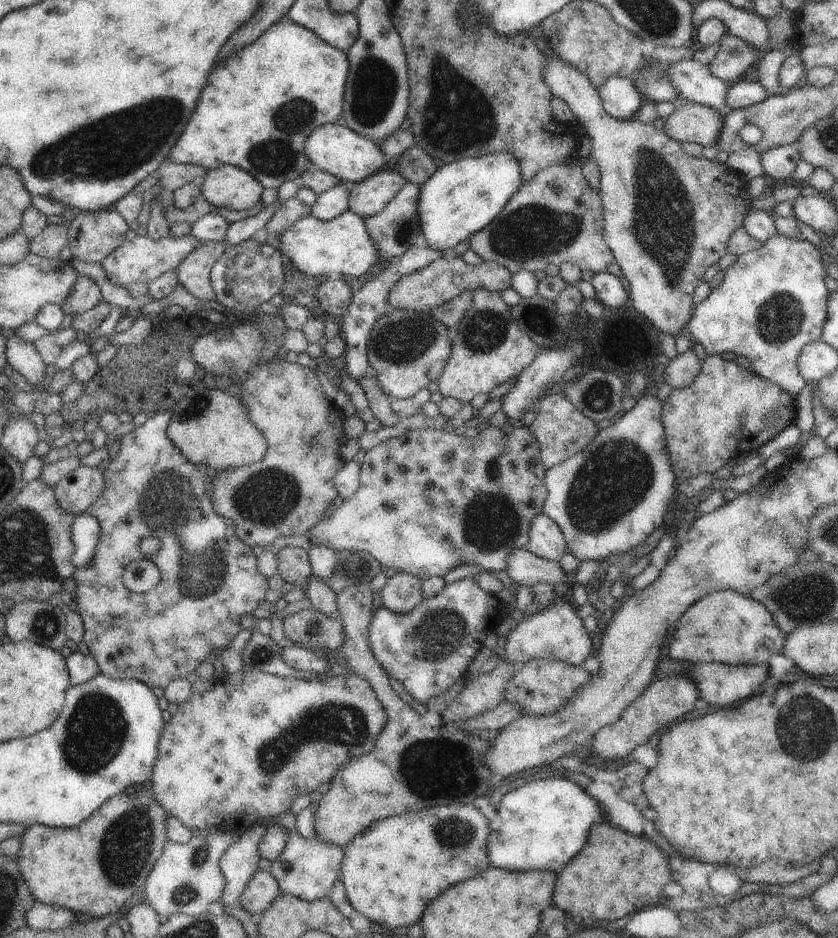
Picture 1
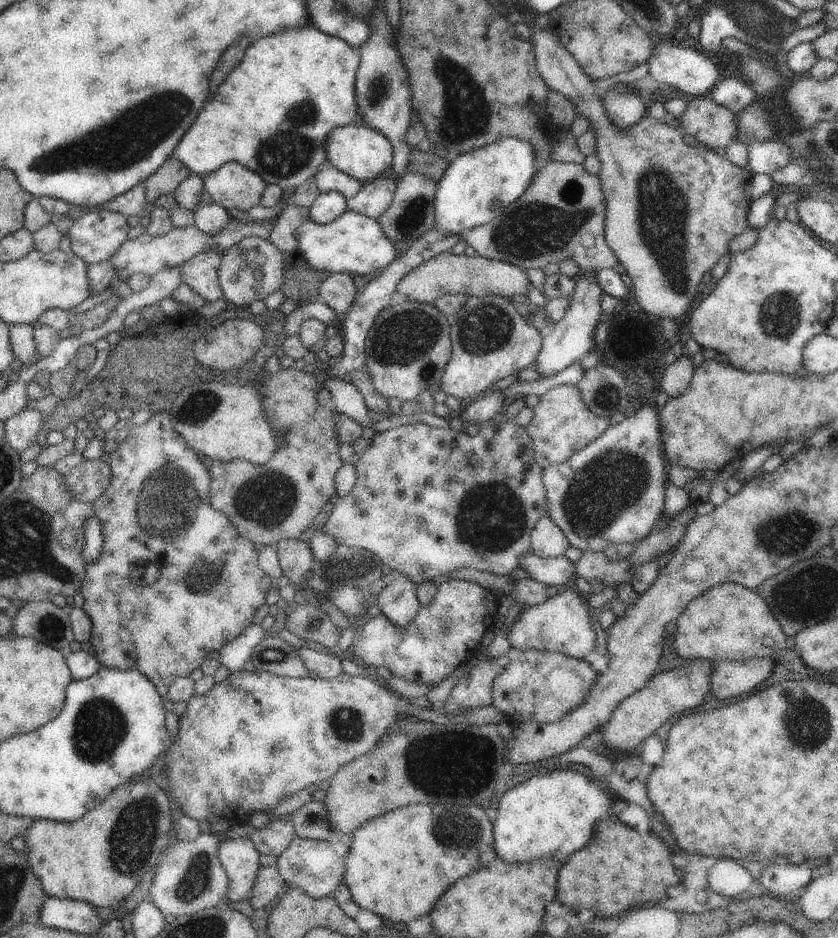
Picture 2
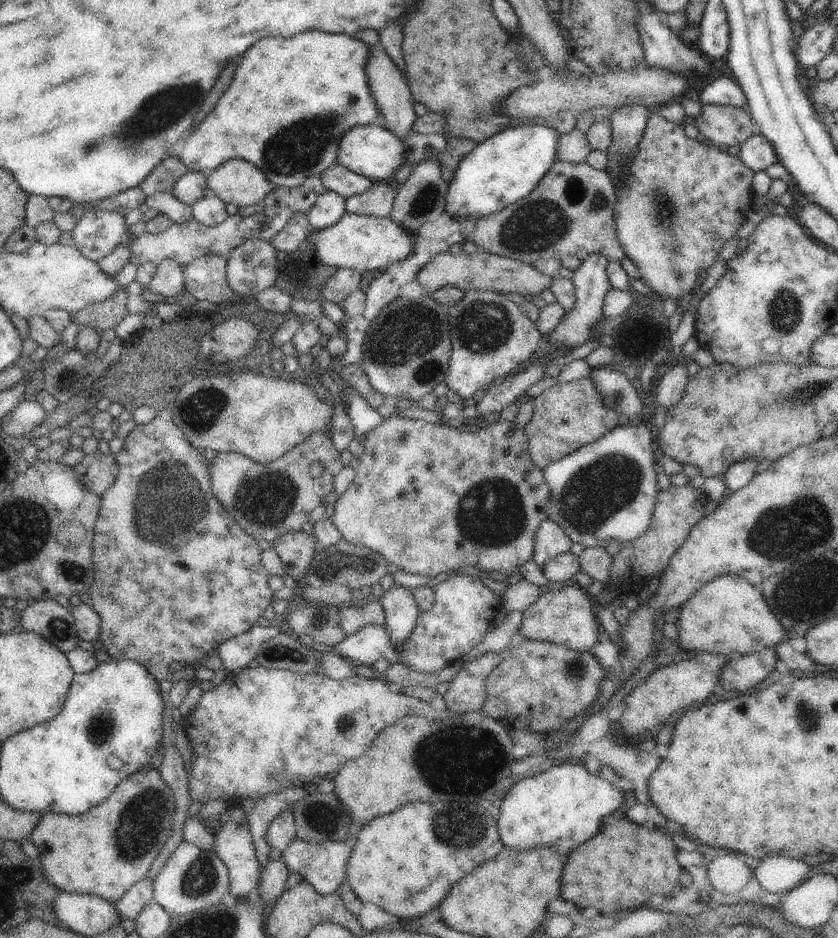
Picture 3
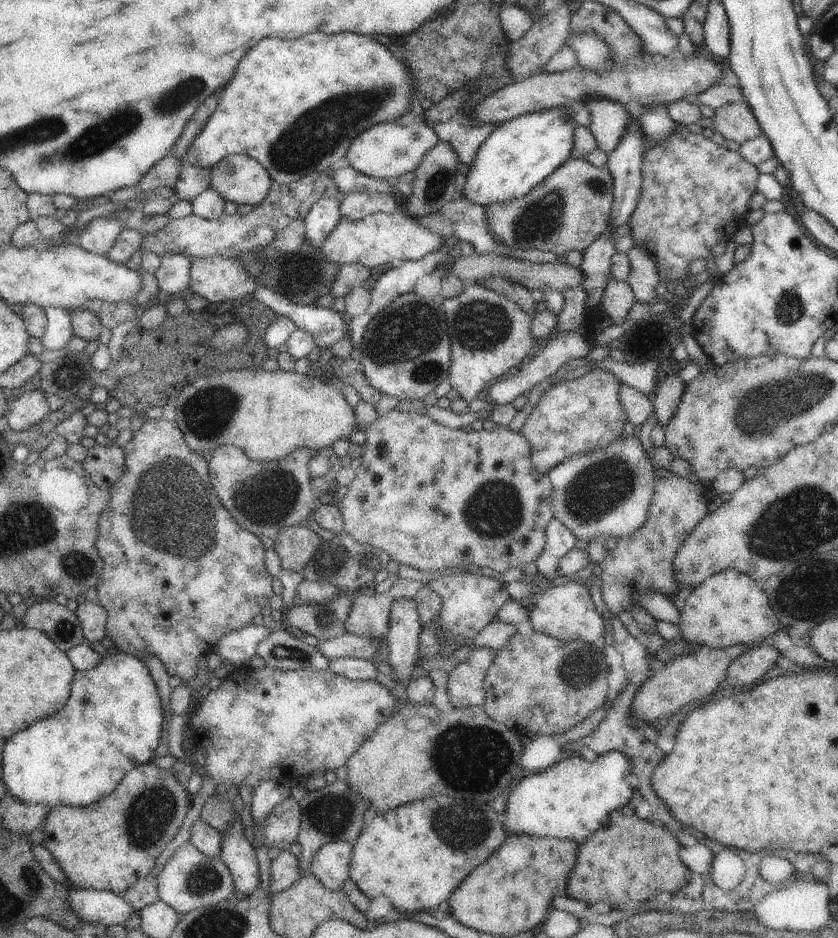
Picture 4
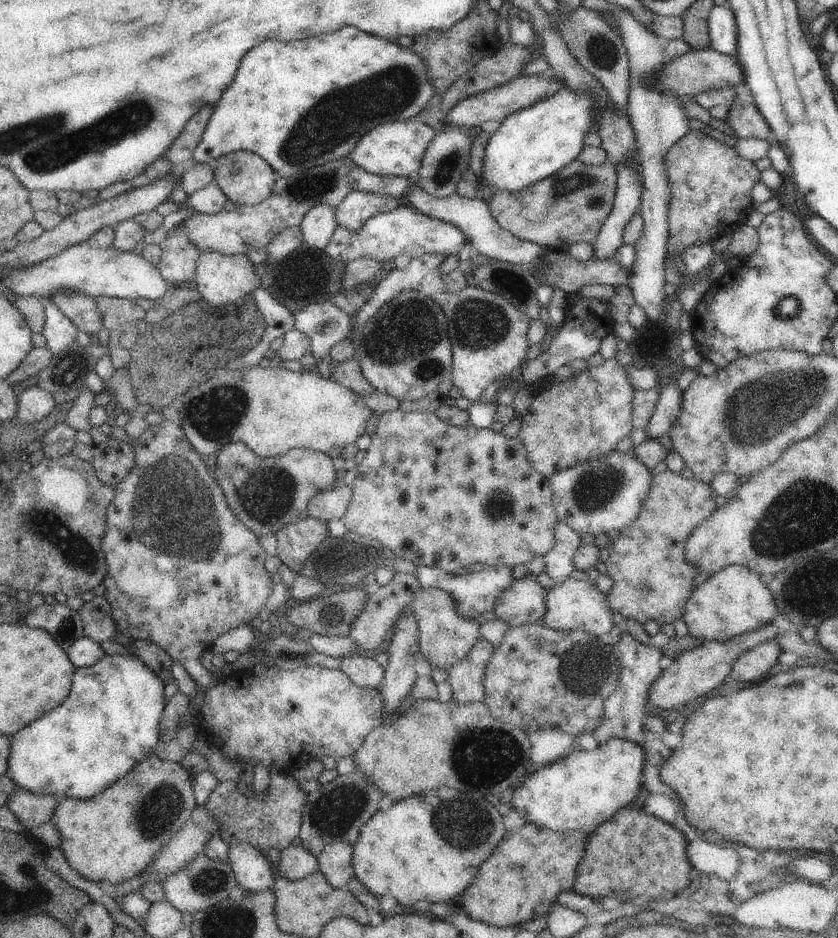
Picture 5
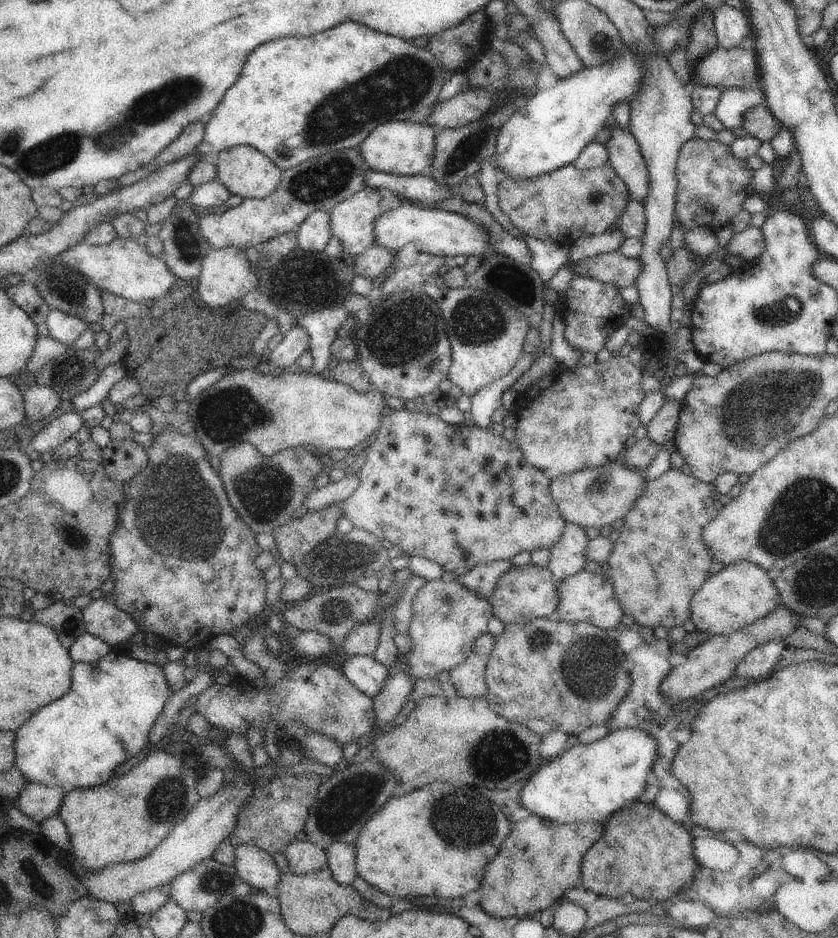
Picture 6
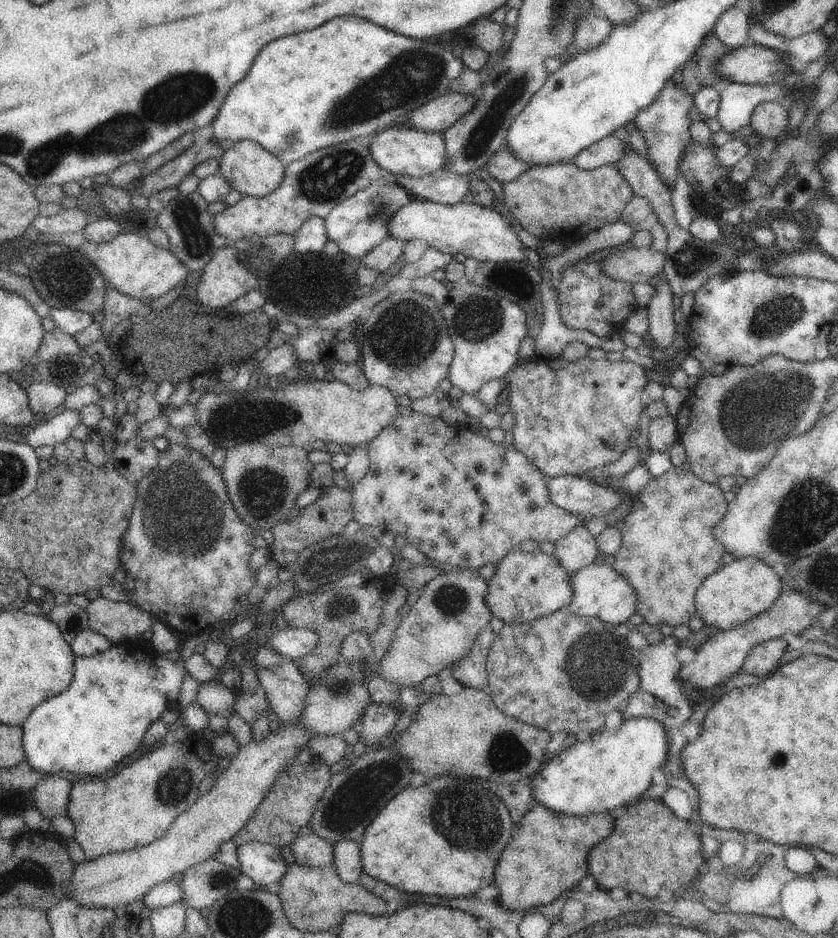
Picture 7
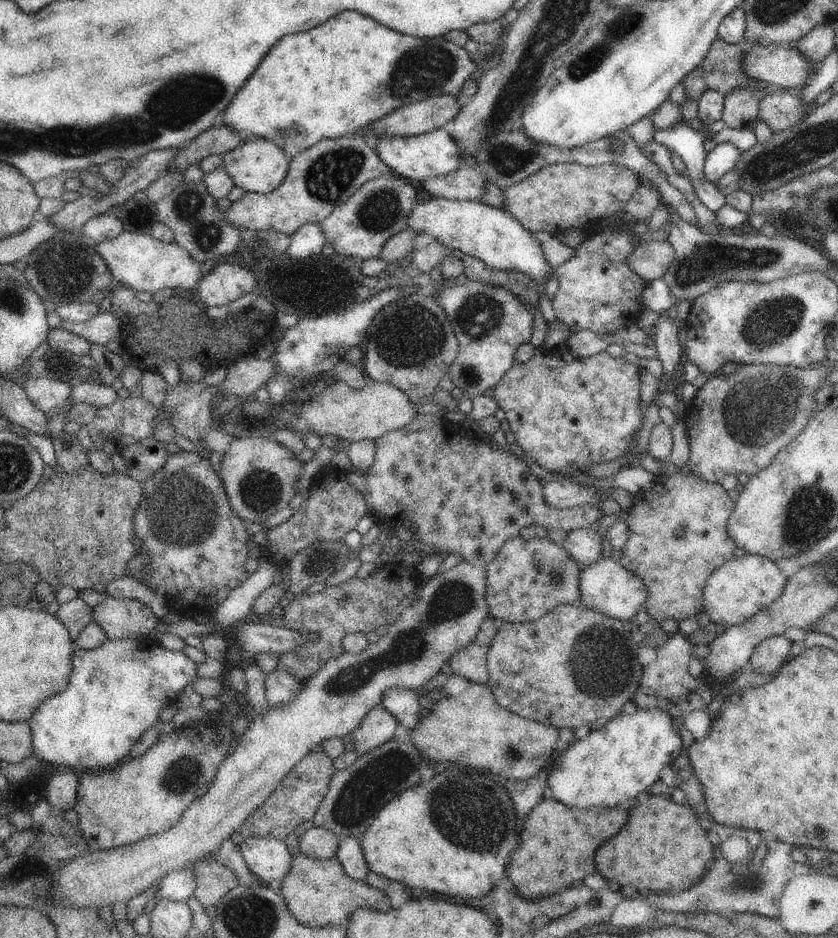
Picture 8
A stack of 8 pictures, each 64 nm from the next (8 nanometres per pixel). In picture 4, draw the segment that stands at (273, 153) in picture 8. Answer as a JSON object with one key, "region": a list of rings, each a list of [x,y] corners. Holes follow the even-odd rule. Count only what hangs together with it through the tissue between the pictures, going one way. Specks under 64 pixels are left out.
{"region":[[[246,154],[228,156],[211,169],[210,186],[226,202],[256,206],[268,196],[272,184],[268,170]]]}

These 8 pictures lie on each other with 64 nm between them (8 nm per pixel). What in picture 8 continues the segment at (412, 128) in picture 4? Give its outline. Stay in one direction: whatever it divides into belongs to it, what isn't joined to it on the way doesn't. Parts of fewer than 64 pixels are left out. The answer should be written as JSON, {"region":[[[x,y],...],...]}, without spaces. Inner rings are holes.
{"region":[[[443,127],[416,136],[388,136],[388,134],[378,136],[374,150],[380,156],[380,160],[390,168],[390,171],[410,181],[446,176],[458,170],[460,164],[464,162],[460,160],[456,140]]]}

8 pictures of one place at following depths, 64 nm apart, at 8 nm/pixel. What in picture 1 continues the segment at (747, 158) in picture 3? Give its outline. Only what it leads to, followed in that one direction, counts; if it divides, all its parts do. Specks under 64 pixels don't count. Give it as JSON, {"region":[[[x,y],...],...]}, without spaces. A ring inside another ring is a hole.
{"region":[[[793,143],[776,146],[776,148],[760,154],[760,162],[762,162],[762,168],[764,168],[766,175],[778,180],[790,178],[800,158],[800,150]]]}

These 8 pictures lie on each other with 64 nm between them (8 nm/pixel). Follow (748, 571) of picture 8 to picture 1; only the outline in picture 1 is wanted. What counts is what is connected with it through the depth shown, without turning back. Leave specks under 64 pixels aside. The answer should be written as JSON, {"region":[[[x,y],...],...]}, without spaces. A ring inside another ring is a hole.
{"region":[[[732,590],[713,592],[695,602],[675,624],[675,634],[669,636],[669,654],[674,660],[694,663],[728,664],[728,666],[770,666],[772,656],[780,653],[786,636],[774,624],[770,612],[756,600]]]}

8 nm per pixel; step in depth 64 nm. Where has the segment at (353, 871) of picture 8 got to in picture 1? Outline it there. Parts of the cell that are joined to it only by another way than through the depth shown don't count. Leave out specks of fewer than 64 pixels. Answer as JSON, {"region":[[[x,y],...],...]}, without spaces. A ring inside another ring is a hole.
{"region":[[[288,812],[273,818],[271,824],[269,823],[266,827],[270,829],[274,825],[282,826],[289,836],[282,854],[272,863],[270,872],[278,880],[282,895],[291,894],[305,901],[320,900],[327,896],[334,883],[341,878],[345,848],[334,846],[334,844],[324,844],[316,837],[302,838],[299,832],[296,832],[297,822],[294,819],[295,815]]]}

